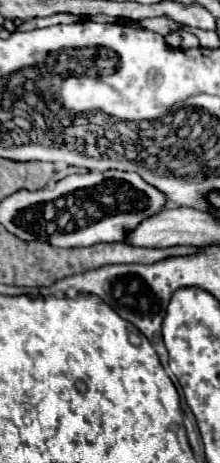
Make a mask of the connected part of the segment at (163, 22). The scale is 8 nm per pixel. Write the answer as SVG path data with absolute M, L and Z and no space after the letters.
M156 17L156 19L142 19L142 21L138 21L144 29L150 29L150 31L156 31L156 33L162 33L162 35L166 35L172 27L176 27L178 23L174 23L174 21L170 21L168 17Z

